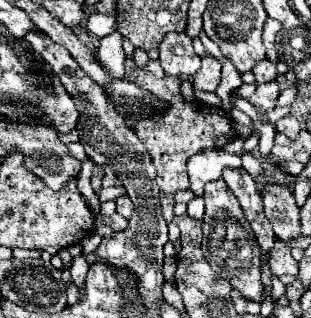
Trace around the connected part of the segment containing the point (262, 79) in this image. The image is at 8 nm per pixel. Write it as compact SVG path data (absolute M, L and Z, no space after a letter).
M268 59L260 61L260 63L252 69L252 73L256 75L256 81L258 81L258 83L268 83L268 81L272 81L272 79L278 77L278 69L276 69L276 65L270 63Z

